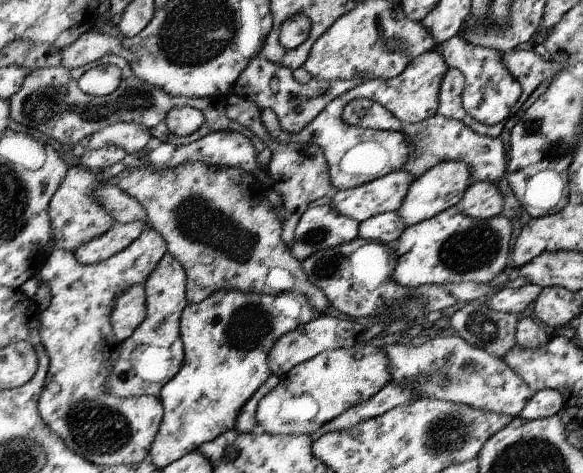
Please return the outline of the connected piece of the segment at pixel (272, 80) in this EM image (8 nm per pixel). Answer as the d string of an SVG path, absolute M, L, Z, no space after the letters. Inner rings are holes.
M258 55L230 88L236 96L256 103L261 110L272 109L278 115L283 129L287 130L288 133L295 134L300 133L308 123L312 123L320 115L320 111L324 111L326 105L330 105L336 97L354 89L356 85L372 79L372 77L366 77L366 75L334 81L312 78L308 83L300 84L296 81L292 72L293 70L289 67L278 65L268 61L263 55Z

